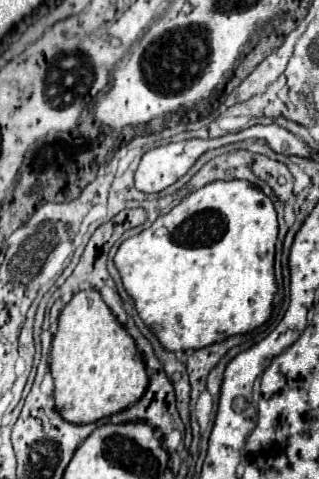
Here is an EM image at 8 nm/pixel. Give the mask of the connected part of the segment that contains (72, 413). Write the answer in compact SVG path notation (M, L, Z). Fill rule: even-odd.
M94 289L80 291L62 309L58 333L52 339L50 371L54 377L56 411L62 419L78 425L94 423L126 409L130 403L136 403L148 387L146 365L134 339Z

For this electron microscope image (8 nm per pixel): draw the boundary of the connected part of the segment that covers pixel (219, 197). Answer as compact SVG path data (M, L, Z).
M214 181L184 197L170 213L142 233L128 237L114 255L126 293L134 299L140 319L168 351L202 349L228 335L260 327L272 313L276 293L274 245L278 221L272 201L248 181Z

